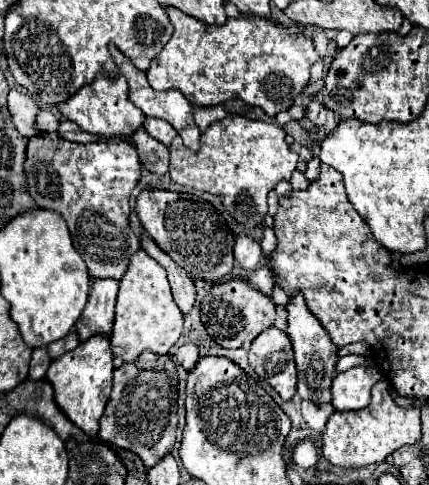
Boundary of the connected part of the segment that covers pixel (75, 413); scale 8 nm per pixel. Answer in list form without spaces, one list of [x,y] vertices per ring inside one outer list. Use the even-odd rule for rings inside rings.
[[[94,336],[86,340],[76,350],[60,356],[60,360],[54,360],[48,368],[46,380],[54,388],[54,402],[64,412],[64,416],[88,436],[98,434],[98,420],[112,392],[112,372],[114,354],[110,350],[108,336]]]

